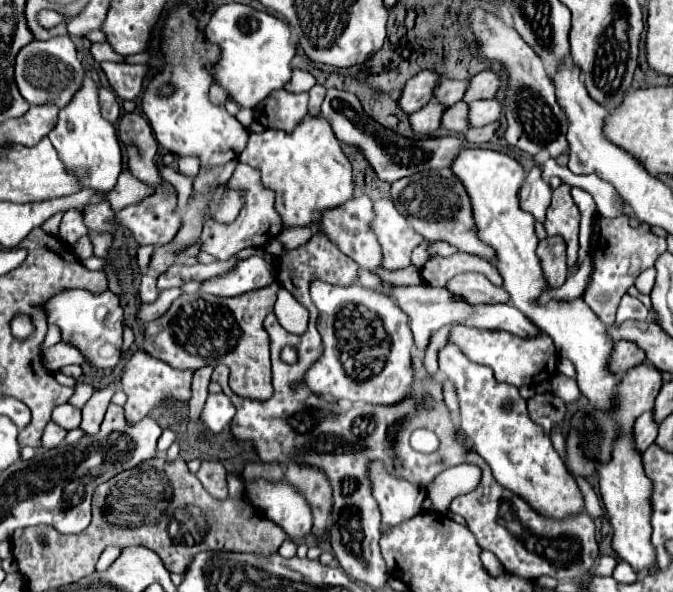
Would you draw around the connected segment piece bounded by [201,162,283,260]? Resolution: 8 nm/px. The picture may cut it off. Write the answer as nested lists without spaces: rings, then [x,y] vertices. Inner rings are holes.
[[[239,162],[227,186],[231,186],[235,190],[245,190],[245,204],[233,224],[217,224],[213,220],[205,222],[203,234],[201,234],[201,250],[213,254],[217,260],[227,260],[233,254],[237,254],[239,250],[249,248],[249,246],[261,248],[261,246],[269,244],[273,238],[277,238],[283,230],[281,216],[273,206],[273,192],[263,186],[259,170],[251,168],[249,164]]]

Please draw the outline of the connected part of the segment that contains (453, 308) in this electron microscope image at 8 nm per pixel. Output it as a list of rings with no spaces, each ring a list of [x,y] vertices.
[[[425,282],[415,286],[393,286],[389,296],[399,304],[399,308],[409,316],[409,326],[415,336],[415,346],[425,350],[431,332],[439,330],[441,326],[457,325],[467,328],[483,328],[483,330],[505,330],[517,336],[535,336],[539,334],[533,324],[529,324],[527,316],[517,312],[517,308],[509,304],[469,304],[461,296],[451,294],[447,288],[433,288]]]

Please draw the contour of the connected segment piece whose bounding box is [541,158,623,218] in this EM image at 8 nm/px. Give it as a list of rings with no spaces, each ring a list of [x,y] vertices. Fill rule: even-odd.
[[[549,158],[543,168],[543,178],[549,180],[551,176],[559,176],[565,184],[577,186],[589,192],[597,206],[597,211],[603,217],[614,218],[623,213],[623,202],[618,202],[619,194],[613,185],[601,180],[596,174],[579,175],[569,172],[569,168],[561,168],[553,158]]]

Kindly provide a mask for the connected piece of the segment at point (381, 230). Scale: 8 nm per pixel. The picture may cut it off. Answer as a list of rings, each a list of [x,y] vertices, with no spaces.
[[[377,200],[373,204],[373,212],[375,216],[369,228],[381,246],[381,266],[385,270],[411,266],[411,252],[423,242],[423,238],[397,212],[393,200]]]

